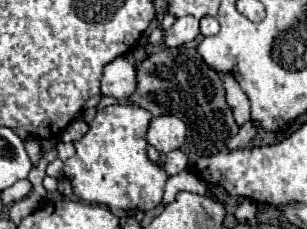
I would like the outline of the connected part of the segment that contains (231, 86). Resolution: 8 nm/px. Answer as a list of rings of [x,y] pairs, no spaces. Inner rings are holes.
[[[223,74],[223,86],[225,86],[227,104],[233,110],[237,126],[241,128],[245,122],[249,122],[249,100],[231,74]]]

